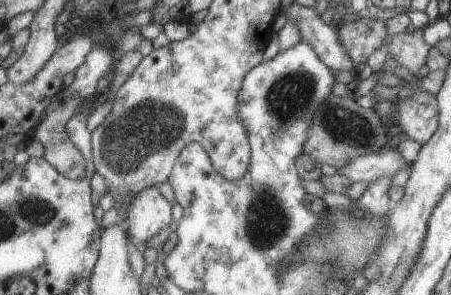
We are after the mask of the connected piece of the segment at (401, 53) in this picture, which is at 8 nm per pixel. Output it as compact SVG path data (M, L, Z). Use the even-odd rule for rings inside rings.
M422 28L411 32L402 29L401 32L383 38L383 46L387 54L403 66L409 74L417 74L417 70L425 64L430 46L423 40Z

